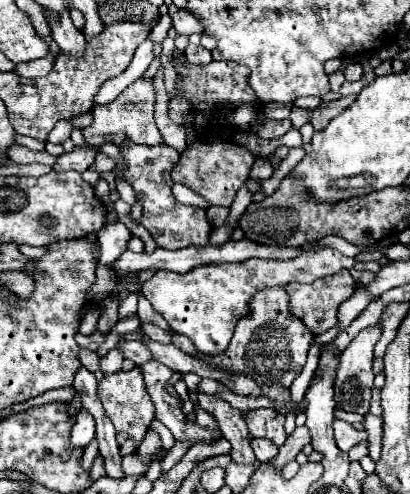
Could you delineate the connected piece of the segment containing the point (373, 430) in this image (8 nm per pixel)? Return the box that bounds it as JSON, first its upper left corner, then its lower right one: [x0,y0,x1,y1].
[363,414,381,460]

